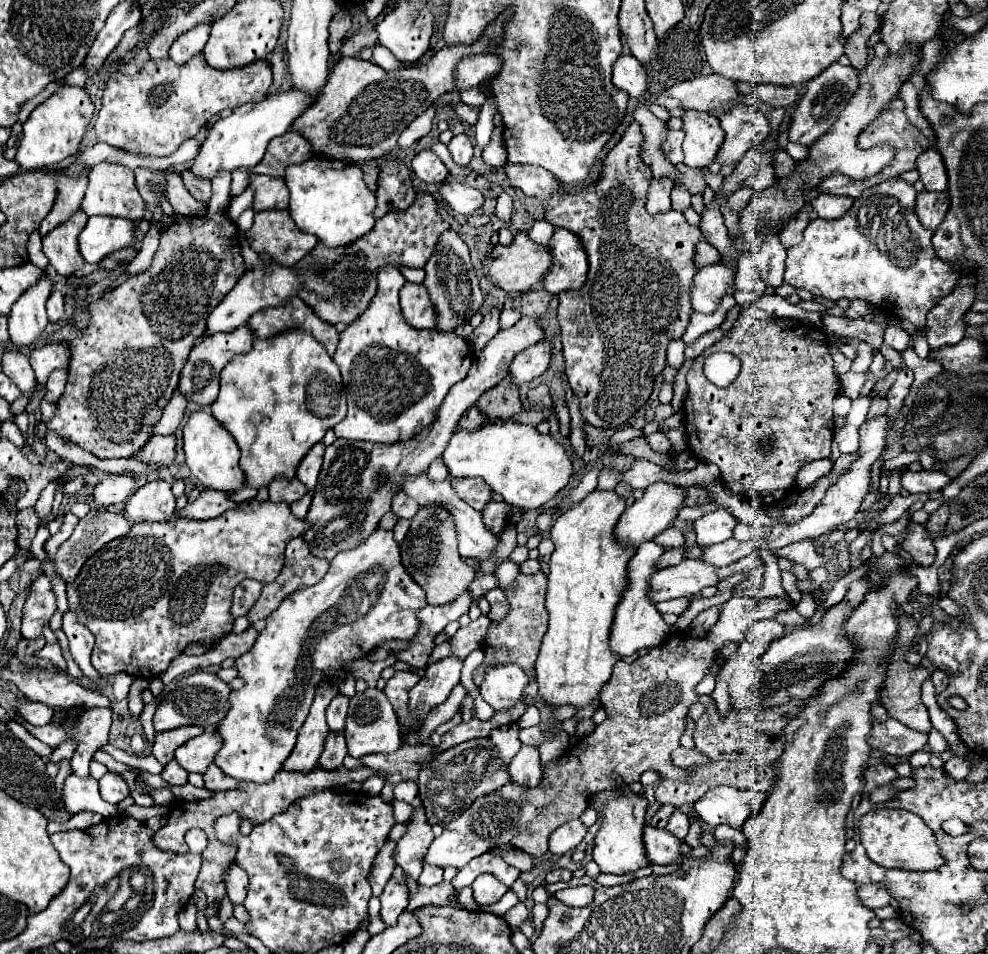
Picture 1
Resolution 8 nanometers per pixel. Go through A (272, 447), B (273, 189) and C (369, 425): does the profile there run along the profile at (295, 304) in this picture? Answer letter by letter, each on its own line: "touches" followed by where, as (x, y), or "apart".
A: touches (303, 329)
B: apart
C: touches (336, 345)

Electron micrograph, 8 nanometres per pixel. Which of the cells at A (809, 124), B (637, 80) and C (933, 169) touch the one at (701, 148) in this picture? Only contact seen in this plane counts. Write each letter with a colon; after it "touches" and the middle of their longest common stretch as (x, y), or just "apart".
A: apart
B: apart
C: apart

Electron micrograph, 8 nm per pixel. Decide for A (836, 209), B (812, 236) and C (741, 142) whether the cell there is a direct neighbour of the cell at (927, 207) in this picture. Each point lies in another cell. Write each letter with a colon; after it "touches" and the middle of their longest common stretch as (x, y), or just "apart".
A: apart
B: touches (918, 217)
C: apart

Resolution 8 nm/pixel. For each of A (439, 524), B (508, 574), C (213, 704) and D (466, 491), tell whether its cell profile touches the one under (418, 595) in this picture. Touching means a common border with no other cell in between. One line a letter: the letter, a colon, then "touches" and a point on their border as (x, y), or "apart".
A: touches (410, 575)
B: apart
C: touches (229, 708)
D: apart

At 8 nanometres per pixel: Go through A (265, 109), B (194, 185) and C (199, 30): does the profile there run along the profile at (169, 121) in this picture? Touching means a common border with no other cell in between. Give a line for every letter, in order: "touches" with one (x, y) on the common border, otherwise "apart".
A: touches (252, 101)
B: apart
C: touches (183, 62)

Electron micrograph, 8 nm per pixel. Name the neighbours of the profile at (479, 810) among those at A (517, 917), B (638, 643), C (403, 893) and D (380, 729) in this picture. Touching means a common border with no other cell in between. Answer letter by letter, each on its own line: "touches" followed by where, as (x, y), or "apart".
A: apart
B: touches (661, 643)
C: apart
D: apart

